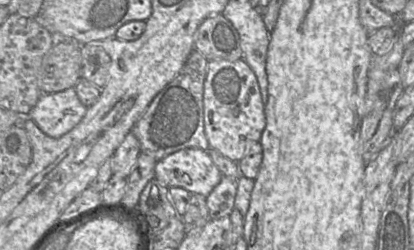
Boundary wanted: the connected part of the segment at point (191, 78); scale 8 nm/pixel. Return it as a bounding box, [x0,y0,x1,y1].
[131,49,209,161]

